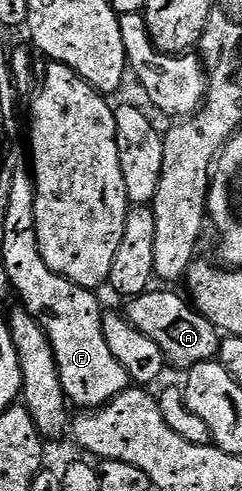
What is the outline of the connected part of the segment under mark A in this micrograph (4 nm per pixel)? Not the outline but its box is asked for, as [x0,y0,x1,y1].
[126,290,221,370]

